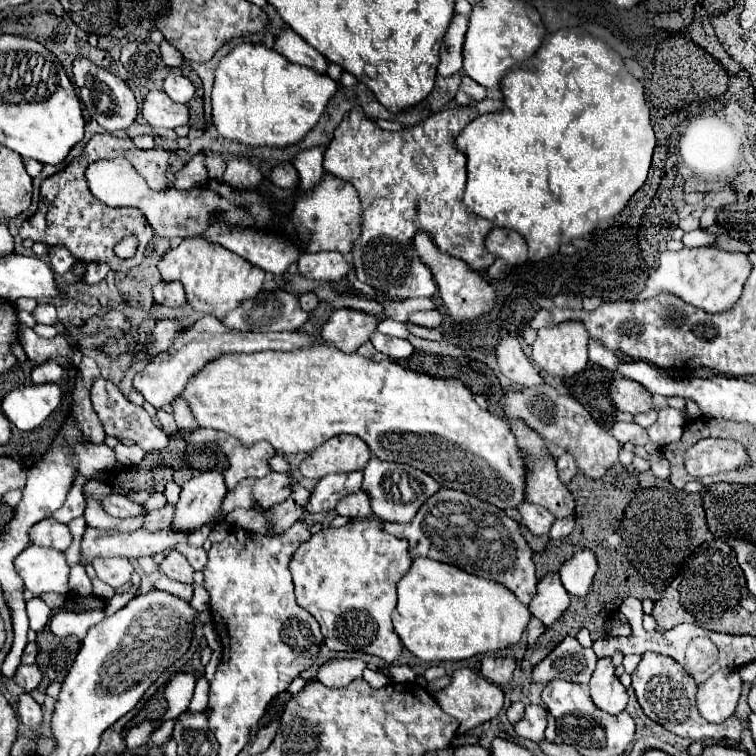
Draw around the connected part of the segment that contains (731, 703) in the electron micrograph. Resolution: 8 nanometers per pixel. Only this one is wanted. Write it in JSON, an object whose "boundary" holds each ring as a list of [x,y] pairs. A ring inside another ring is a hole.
{"boundary":[[[719,669],[699,685],[697,691],[699,713],[711,723],[723,723],[737,709],[741,685],[743,681],[737,671]]]}

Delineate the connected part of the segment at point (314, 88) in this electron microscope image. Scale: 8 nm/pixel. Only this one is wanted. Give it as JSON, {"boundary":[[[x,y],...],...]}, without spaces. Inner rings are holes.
{"boundary":[[[241,43],[215,69],[213,125],[221,137],[249,147],[289,147],[317,125],[335,91],[337,83],[331,77],[295,65],[265,45]]]}

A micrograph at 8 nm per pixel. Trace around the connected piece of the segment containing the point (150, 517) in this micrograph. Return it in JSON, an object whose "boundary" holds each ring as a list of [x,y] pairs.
{"boundary":[[[165,505],[163,509],[151,511],[151,513],[145,515],[143,527],[145,527],[147,531],[159,531],[159,529],[169,527],[171,519],[173,519],[173,505]]]}

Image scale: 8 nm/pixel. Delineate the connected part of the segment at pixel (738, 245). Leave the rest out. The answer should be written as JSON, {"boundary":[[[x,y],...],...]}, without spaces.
{"boundary":[[[711,225],[705,231],[711,233],[711,235],[715,235],[713,247],[721,247],[723,251],[735,251],[735,253],[745,253],[745,255],[751,251],[751,247],[743,243],[743,239],[731,237],[729,231],[725,227],[721,227],[721,225]]]}

